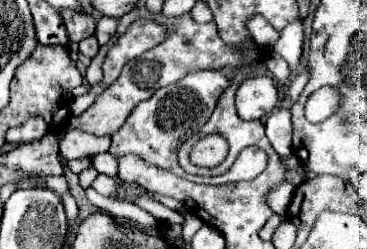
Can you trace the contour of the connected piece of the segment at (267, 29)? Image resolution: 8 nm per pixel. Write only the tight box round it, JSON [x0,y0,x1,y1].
[247,17,277,47]

